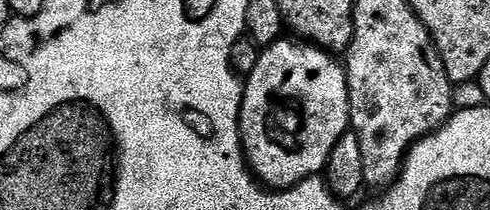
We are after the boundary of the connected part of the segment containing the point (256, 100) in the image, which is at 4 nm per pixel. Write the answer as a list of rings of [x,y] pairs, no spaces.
[[[296,39],[291,40],[278,40],[261,52],[258,59],[258,67],[254,67],[254,71],[250,71],[250,75],[243,82],[244,98],[240,104],[240,141],[244,144],[244,159],[248,162],[248,167],[252,170],[256,180],[273,191],[292,189],[306,179],[323,174],[330,159],[330,151],[334,151],[334,143],[338,143],[338,139],[342,139],[342,135],[349,132],[350,129],[350,118],[348,115],[348,74],[345,66],[341,62],[339,65],[336,62],[339,60],[331,52],[314,45],[301,43]]]

